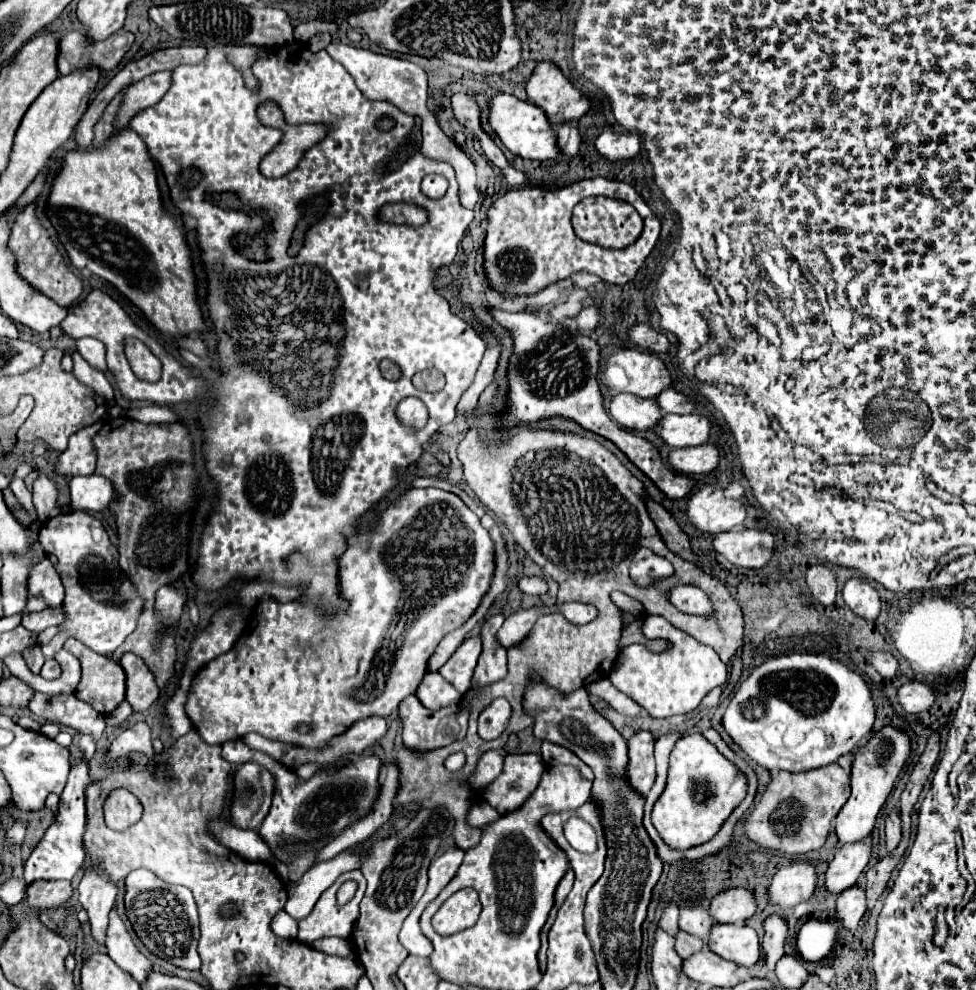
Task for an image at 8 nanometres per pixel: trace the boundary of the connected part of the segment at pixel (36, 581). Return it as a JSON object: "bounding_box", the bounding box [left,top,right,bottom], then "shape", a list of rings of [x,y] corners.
{"bounding_box":[27,558,63,608],"shape":[[[47,558],[39,560],[29,568],[29,578],[27,578],[27,592],[29,596],[39,596],[45,600],[47,608],[61,606],[63,600],[63,586],[59,580],[59,574],[51,566]]]}

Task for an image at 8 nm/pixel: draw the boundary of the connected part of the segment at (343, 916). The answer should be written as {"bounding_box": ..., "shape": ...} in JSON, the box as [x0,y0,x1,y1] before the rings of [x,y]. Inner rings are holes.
{"bounding_box":[297,870,367,944],"shape":[[[361,870],[346,872],[339,876],[335,884],[321,894],[313,912],[305,920],[299,922],[297,938],[305,944],[311,944],[313,940],[319,940],[325,936],[349,938],[353,932],[353,926],[355,926],[355,920],[359,918],[359,902],[365,894],[366,887],[367,881]],[[349,879],[357,882],[357,894],[349,904],[339,908],[335,904],[335,892],[343,882]]]}

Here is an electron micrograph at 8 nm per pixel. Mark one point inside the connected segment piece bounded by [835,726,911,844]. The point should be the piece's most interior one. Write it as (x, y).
(876, 766)

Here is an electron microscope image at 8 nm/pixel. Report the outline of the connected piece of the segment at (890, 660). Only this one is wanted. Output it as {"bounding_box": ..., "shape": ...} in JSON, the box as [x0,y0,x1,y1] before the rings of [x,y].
{"bounding_box":[865,652,899,680],"shape":[[[869,652],[865,662],[873,664],[883,680],[895,680],[899,676],[899,662],[891,652]]]}

